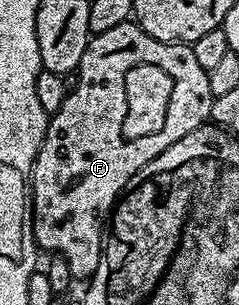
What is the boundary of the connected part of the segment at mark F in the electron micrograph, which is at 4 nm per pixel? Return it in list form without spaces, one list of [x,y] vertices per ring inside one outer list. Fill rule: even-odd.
[[[135,21],[93,34],[75,71],[78,86],[50,116],[36,160],[32,162],[30,206],[37,248],[41,252],[53,251],[53,256],[64,259],[73,279],[88,281],[98,269],[106,242],[106,224],[130,177],[170,149],[170,145],[182,141],[186,133],[205,126],[212,113],[213,98],[208,72],[198,65],[189,44],[158,41]],[[142,61],[144,67],[154,69],[162,63],[176,77],[176,99],[166,131],[160,137],[132,141],[132,137],[124,139],[130,111],[126,93],[122,91],[122,117],[116,117],[116,99],[112,103],[110,97],[116,97],[116,83],[122,83],[134,71],[132,67],[140,69]]]

